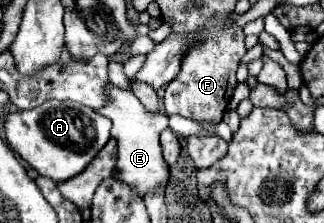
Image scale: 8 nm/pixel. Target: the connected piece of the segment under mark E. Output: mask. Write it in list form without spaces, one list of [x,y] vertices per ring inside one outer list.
[[[112,84],[106,88],[110,96],[110,104],[100,108],[98,114],[112,120],[112,138],[118,140],[118,162],[116,168],[120,170],[118,180],[130,184],[136,194],[144,196],[148,190],[166,184],[170,170],[168,164],[162,158],[160,148],[160,132],[168,128],[168,116],[166,114],[150,114],[140,100],[132,94],[132,90],[120,90]]]

